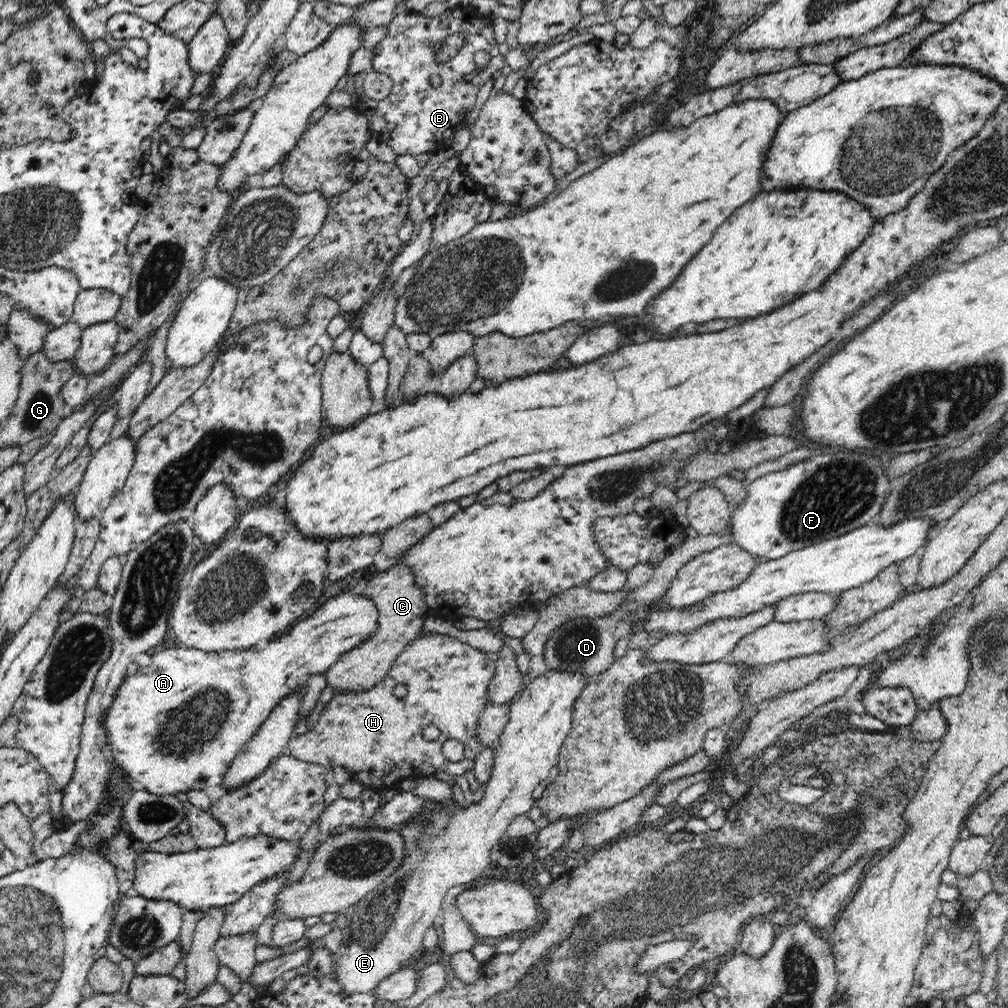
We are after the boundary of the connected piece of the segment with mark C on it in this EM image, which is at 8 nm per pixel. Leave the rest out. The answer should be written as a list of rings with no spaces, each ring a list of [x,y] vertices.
[[[398,564],[393,565],[385,572],[376,572],[363,580],[366,590],[360,595],[370,597],[378,609],[378,630],[376,635],[366,642],[344,652],[340,660],[325,672],[325,682],[332,688],[333,694],[346,694],[346,692],[362,692],[370,690],[378,682],[384,680],[396,657],[404,648],[416,639],[422,630],[422,623],[428,617],[428,605],[424,602],[424,595],[414,582],[414,575],[410,567]]]

